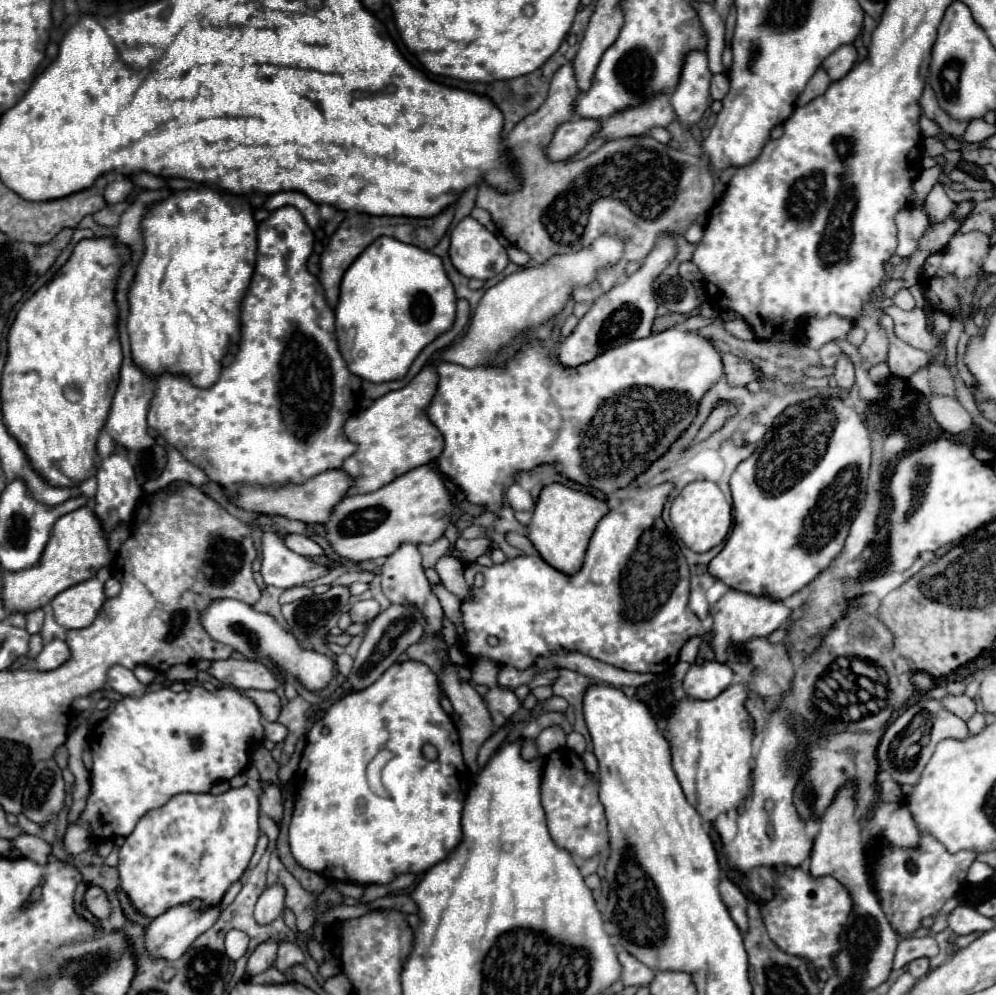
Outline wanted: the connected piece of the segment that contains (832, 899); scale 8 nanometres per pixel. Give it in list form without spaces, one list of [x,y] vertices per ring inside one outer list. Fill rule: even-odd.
[[[801,868],[779,870],[777,884],[777,898],[765,902],[761,908],[771,940],[781,950],[787,950],[787,954],[799,954],[799,958],[831,970],[831,958],[839,950],[839,930],[851,912],[851,896],[835,878],[811,878]]]

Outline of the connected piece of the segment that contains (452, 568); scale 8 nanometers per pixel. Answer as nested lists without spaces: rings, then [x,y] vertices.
[[[449,554],[439,558],[439,562],[435,566],[435,570],[441,578],[441,584],[449,592],[453,592],[459,600],[465,600],[469,596],[469,592],[467,592],[469,588],[467,588],[465,578],[463,578],[463,568],[465,568],[465,564],[461,560],[457,560],[455,556],[449,556]]]

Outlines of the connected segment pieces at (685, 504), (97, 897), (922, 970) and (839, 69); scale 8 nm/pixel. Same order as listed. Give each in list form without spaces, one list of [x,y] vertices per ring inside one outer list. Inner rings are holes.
[[[697,480],[687,484],[671,504],[671,522],[683,544],[695,552],[707,552],[721,544],[731,528],[731,506],[715,482]]]
[[[91,886],[91,888],[85,892],[85,896],[83,896],[81,904],[83,904],[83,906],[85,906],[85,908],[87,908],[87,910],[89,910],[93,916],[97,916],[99,920],[109,918],[111,908],[109,908],[107,896],[105,896],[105,892],[103,892],[101,888]]]
[[[917,958],[915,962],[909,964],[909,974],[911,974],[913,978],[921,978],[921,976],[925,976],[927,972],[929,972],[929,960],[927,960],[927,958]]]
[[[847,44],[847,46],[841,46],[839,50],[835,50],[831,56],[827,56],[823,60],[823,68],[829,74],[829,78],[833,82],[837,82],[853,68],[855,60],[857,60],[857,50],[851,44]]]

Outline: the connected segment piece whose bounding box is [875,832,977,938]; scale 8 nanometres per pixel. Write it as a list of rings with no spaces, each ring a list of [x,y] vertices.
[[[921,832],[921,840],[915,848],[901,848],[885,844],[875,864],[875,888],[883,912],[901,938],[911,938],[925,918],[935,916],[943,904],[953,898],[965,882],[967,870],[973,864],[977,852],[961,850],[961,854],[949,854],[947,848],[931,834]]]

